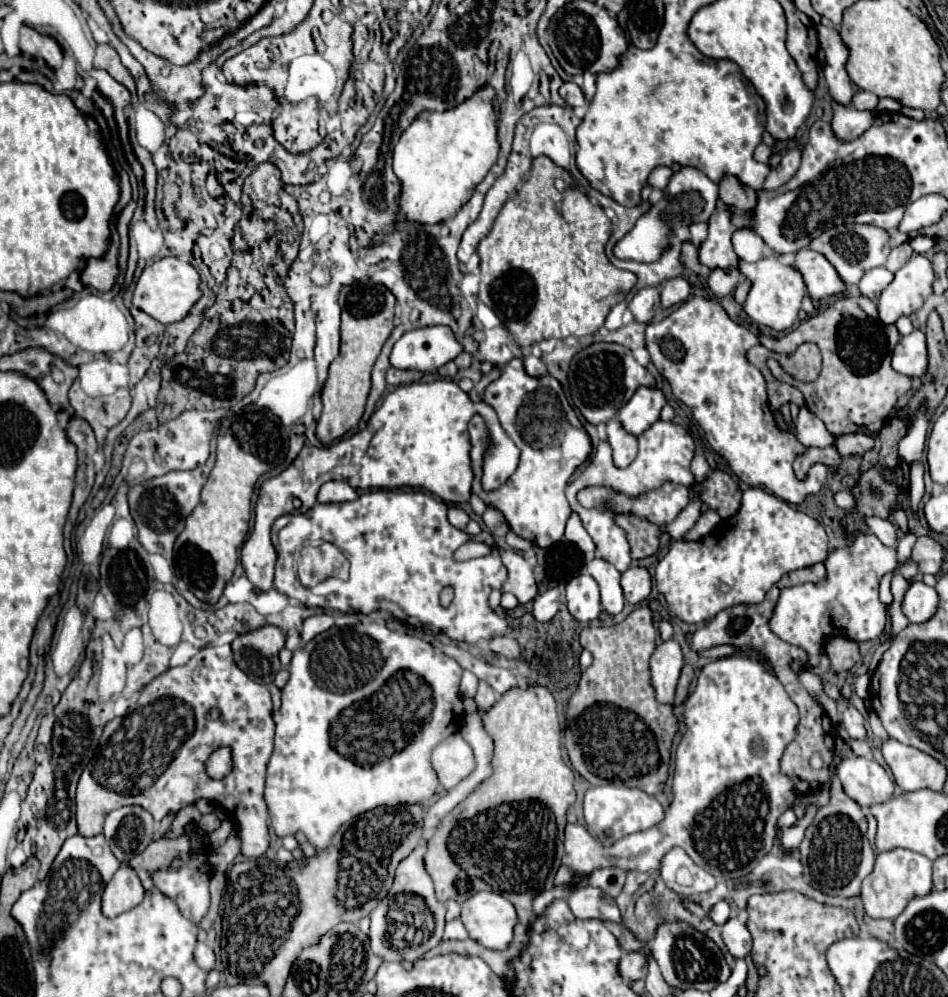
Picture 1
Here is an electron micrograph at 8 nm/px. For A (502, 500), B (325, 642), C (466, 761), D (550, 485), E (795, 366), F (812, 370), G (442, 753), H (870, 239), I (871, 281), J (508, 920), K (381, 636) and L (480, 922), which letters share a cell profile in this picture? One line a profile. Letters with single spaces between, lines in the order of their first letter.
A D
B K
C G
E F
H
I
J L

